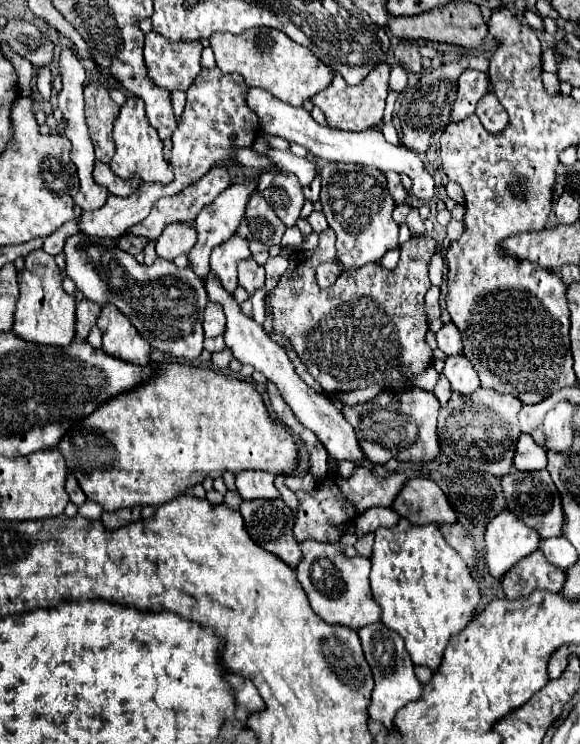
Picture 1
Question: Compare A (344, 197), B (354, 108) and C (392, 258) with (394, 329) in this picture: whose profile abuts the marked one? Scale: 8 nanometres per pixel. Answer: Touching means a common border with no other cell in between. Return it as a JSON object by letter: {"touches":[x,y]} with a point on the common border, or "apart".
{"A":{"touches":[341,273]},"B":"apart","C":{"touches":[397,263]}}

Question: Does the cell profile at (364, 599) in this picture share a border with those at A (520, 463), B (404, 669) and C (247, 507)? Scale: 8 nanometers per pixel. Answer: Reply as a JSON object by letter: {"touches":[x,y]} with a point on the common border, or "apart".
{"A":"apart","B":{"touches":[368,624]},"C":{"touches":[301,554]}}

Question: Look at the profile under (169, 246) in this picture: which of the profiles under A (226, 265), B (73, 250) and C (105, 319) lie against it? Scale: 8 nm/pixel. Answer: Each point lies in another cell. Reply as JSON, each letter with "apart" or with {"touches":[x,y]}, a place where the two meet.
{"A":"apart","B":{"touches":[164,258]},"C":"apart"}

